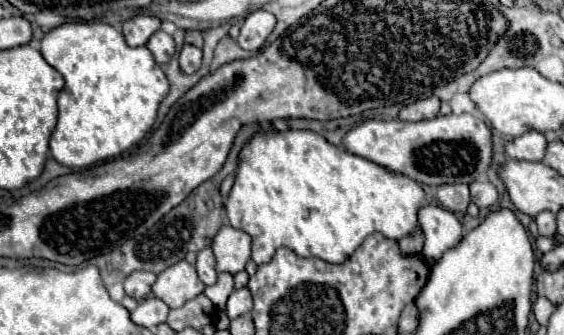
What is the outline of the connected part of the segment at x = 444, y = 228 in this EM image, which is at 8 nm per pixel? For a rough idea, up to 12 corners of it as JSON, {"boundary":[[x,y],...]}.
{"boundary":[[435,204],[419,208],[423,256],[439,262],[463,226]]}

